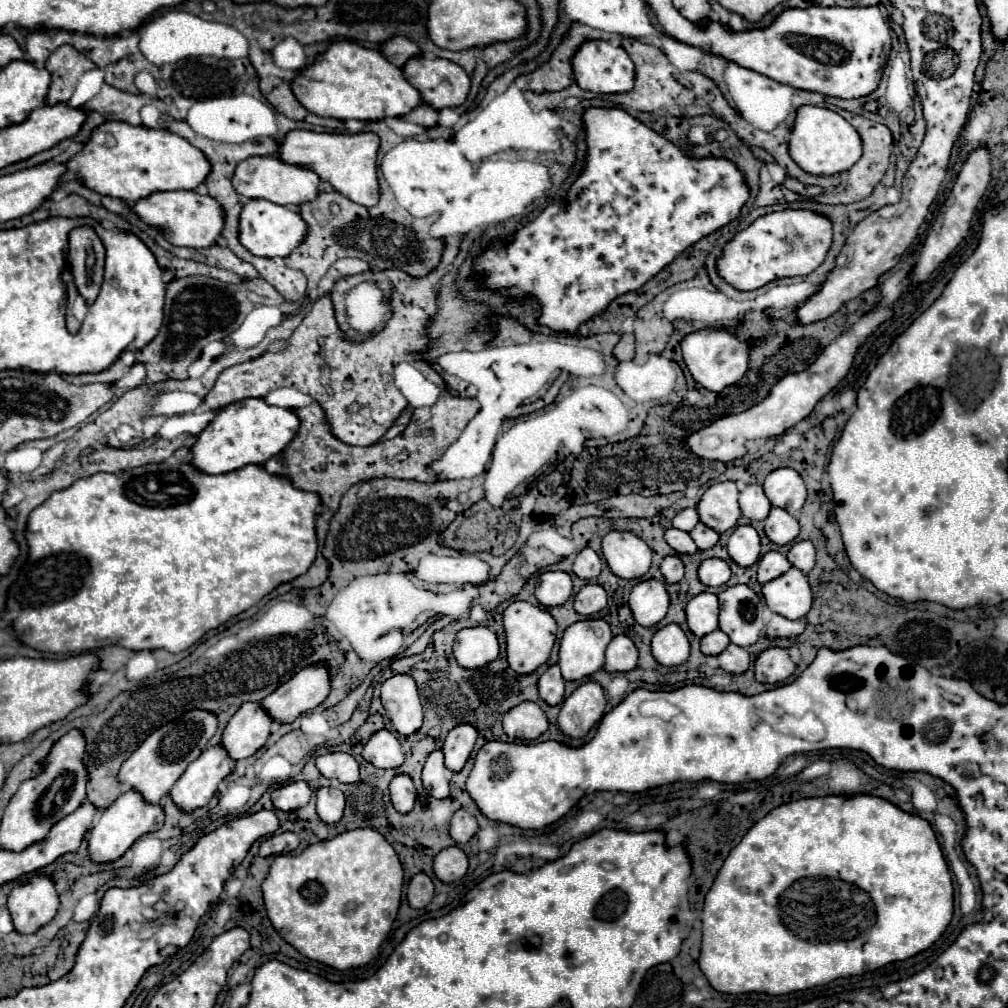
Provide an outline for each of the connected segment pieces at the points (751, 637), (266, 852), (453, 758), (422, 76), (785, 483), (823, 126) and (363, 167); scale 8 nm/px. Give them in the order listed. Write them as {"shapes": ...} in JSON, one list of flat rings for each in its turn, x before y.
{"shapes":[[[736,584,718,594,720,600,720,630,730,636,736,646,754,644,766,622,764,622,764,602,746,584]],[[282,832,272,834,260,844,260,856,276,856,276,854,288,854,298,846,298,836,294,832]],[[460,724,448,732,444,746,442,746,442,752,446,756,446,766,450,770,454,770,454,772,462,770,462,766,470,758,476,736,478,736,478,732,472,724]],[[414,56,402,66,404,78,420,92,422,102,442,110,464,104,470,90,470,76,444,58]],[[778,468,770,472,764,480,764,492,772,506,780,506,792,516,798,516,806,502,806,484,794,468]],[[800,106,792,132,790,132,790,156,810,174,836,174,850,170,862,154,862,142,856,130,838,114,820,106]],[[292,130,278,146,278,158,286,164,296,164,312,170,322,182,330,184,336,192,362,206,374,206,378,202,378,178,376,178,376,154,378,136,372,132,362,134,316,134,308,130]]]}

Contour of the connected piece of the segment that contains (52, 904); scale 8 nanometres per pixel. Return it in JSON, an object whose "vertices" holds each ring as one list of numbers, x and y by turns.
{"vertices":[[34,874,24,886,14,886,8,896,14,928,22,934,32,934,46,926,58,910,58,892,48,876]]}

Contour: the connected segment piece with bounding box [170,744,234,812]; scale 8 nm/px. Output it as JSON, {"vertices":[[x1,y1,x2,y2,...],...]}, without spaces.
{"vertices":[[210,746,186,768,186,772,172,786,170,794,186,812,206,806,218,790,218,784,232,772,232,768,234,760,228,756,224,746]]}

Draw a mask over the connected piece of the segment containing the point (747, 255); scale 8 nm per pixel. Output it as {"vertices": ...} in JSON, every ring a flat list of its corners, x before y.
{"vertices":[[780,210,760,216,748,228,738,232,732,242,726,244,722,258,718,260,720,276,736,290,756,290,764,284,788,278,806,276,814,272,826,258,832,246,832,222,812,210]]}

